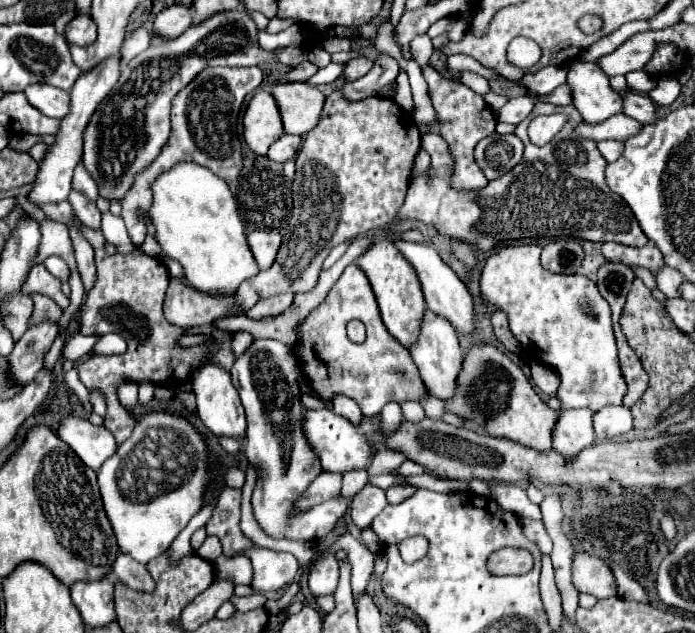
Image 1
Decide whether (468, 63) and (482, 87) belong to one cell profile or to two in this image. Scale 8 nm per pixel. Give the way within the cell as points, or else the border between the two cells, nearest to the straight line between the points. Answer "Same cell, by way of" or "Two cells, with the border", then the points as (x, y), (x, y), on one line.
Two cells, with the border (458, 80), (462, 72), (474, 72), (474, 74), (479, 74), (480, 76), (483, 76), (485, 77), (485, 79), (488, 80)

